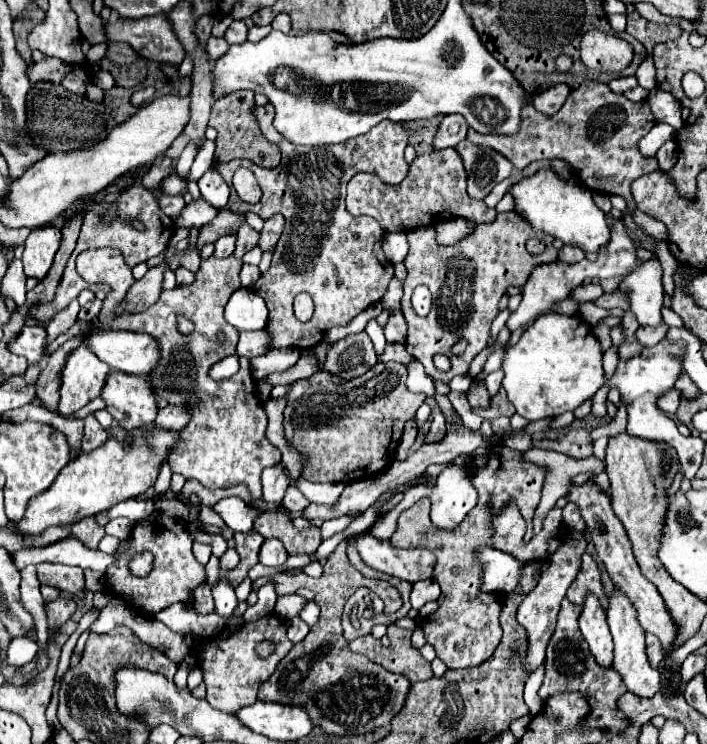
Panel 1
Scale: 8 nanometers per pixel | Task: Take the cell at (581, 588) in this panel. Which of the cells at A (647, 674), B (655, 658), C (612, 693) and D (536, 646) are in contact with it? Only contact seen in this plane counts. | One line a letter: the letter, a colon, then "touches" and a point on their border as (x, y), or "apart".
A: touches (608, 603)
B: apart
C: touches (572, 602)
D: touches (575, 575)

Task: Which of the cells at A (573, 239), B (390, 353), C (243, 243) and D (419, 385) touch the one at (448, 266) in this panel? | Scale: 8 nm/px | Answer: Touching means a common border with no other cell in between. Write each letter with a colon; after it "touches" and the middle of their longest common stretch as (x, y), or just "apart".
A: touches (532, 226)
B: touches (407, 353)
C: apart
D: touches (423, 369)

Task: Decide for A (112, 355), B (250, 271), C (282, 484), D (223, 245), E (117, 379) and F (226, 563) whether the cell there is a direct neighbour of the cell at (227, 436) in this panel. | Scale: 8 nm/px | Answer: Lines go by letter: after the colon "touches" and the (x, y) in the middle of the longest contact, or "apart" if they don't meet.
A: touches (141, 332)
B: touches (239, 276)
C: touches (260, 477)
D: touches (222, 257)
E: touches (152, 386)
F: apart

